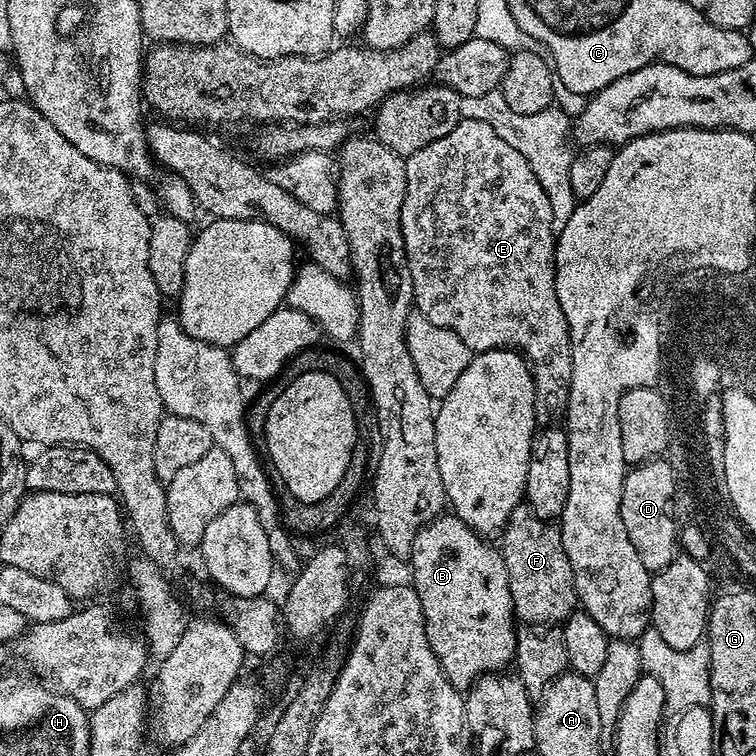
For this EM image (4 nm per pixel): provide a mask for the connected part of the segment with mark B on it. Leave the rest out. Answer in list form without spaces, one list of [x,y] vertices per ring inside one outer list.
[[[441,514],[420,529],[410,553],[410,583],[422,602],[426,638],[448,681],[461,690],[471,688],[479,676],[486,676],[490,672],[503,673],[507,669],[504,667],[507,664],[509,667],[516,658],[518,624],[512,611],[510,578],[506,578],[506,566],[500,556],[499,547],[491,548],[488,544],[491,543],[470,530],[470,526],[466,526],[466,522],[459,520],[455,514]]]

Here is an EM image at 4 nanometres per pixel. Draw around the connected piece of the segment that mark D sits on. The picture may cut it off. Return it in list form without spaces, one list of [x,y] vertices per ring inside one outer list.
[[[657,458],[648,460],[644,464],[629,467],[624,474],[624,485],[622,486],[622,526],[626,526],[626,538],[630,538],[630,546],[638,553],[642,566],[653,574],[662,571],[678,555],[678,533],[672,525],[672,485],[673,469],[667,459]]]

